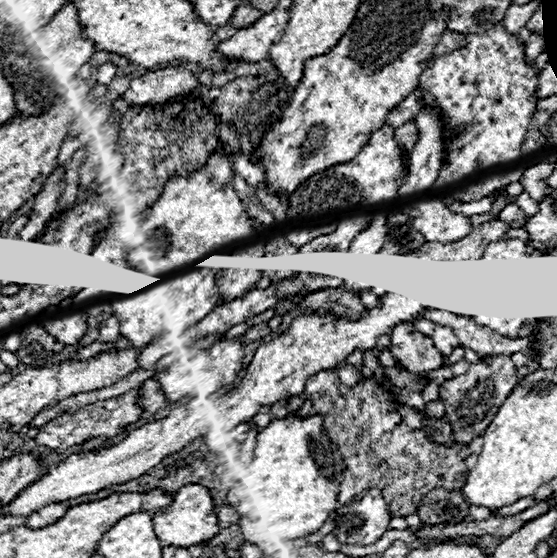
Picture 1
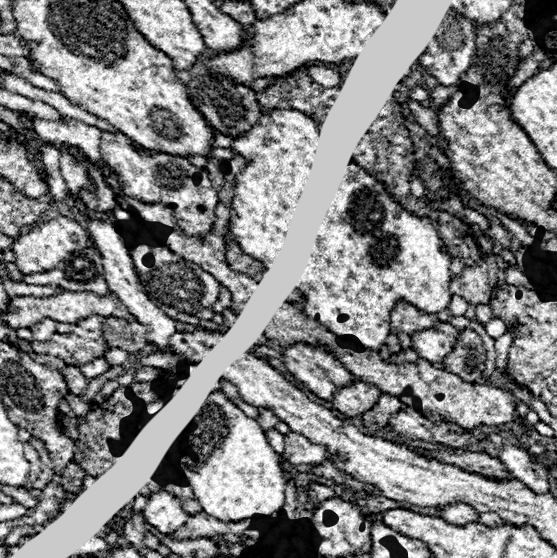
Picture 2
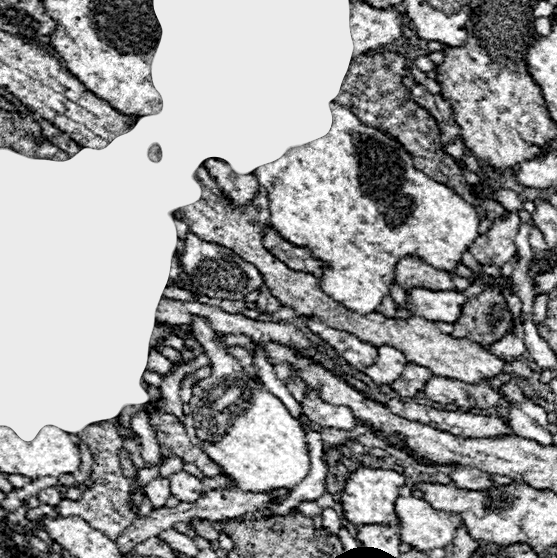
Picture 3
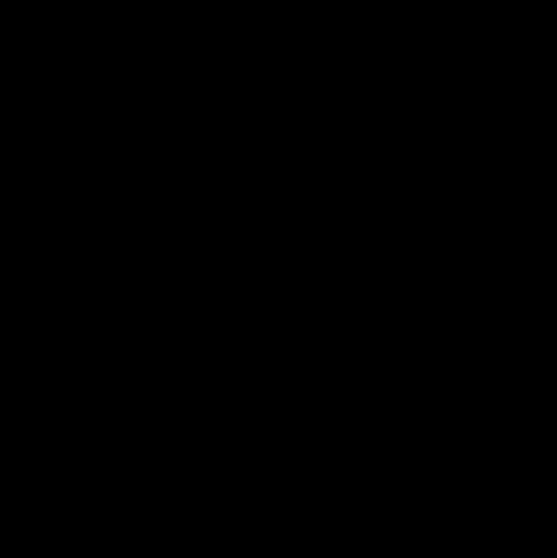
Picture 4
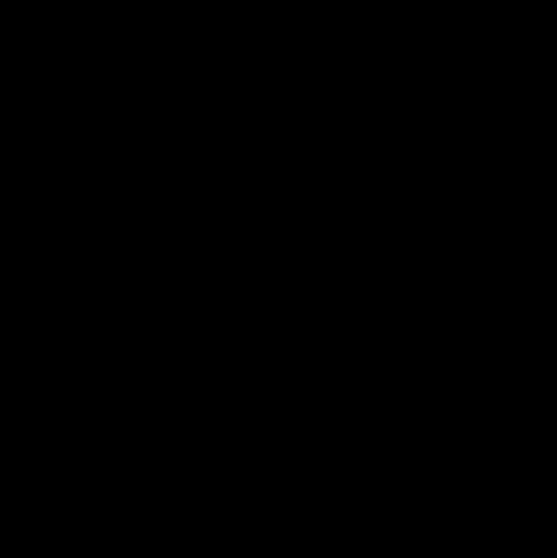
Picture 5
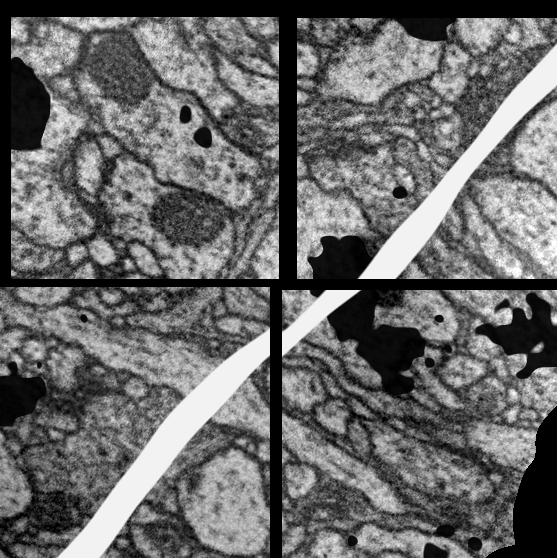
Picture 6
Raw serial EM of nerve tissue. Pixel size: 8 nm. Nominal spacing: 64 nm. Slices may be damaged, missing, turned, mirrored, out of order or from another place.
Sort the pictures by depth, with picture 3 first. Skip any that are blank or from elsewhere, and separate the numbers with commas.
3, 2, 1, 6

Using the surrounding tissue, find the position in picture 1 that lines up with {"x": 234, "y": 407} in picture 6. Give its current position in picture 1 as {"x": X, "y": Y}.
{"x": 278, "y": 379}

